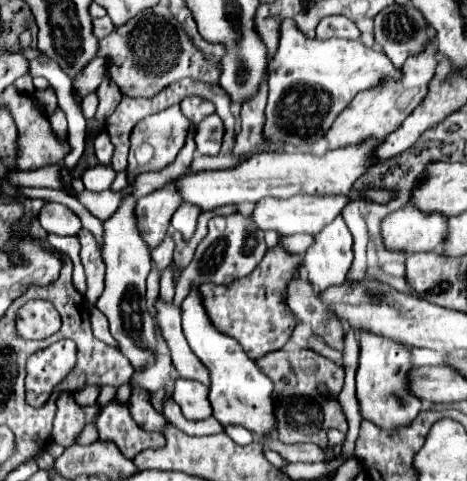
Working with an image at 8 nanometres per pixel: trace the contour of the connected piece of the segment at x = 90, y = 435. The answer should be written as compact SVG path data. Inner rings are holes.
M91 422L85 426L83 432L77 437L76 443L87 445L98 439L98 430L95 422Z

